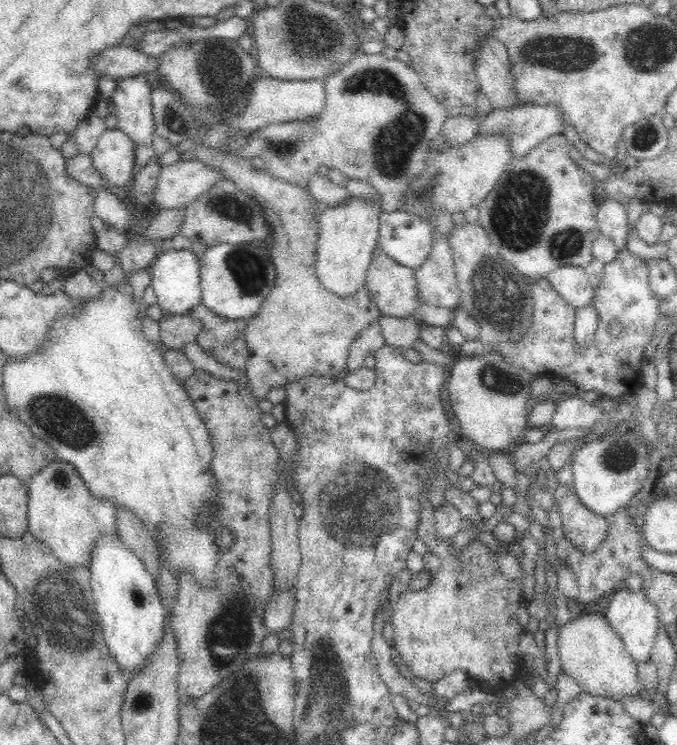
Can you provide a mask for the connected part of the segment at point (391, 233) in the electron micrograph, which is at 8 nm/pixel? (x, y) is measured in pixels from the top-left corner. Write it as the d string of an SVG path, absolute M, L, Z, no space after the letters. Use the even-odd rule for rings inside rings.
M388 212L380 216L379 247L398 264L416 270L428 260L433 251L436 233L430 224L413 219L408 212Z

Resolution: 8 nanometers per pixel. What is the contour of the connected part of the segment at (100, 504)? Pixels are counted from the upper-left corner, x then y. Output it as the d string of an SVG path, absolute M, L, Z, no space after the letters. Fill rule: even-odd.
M54 459L37 469L25 479L27 531L36 540L46 543L58 560L64 564L88 565L88 544L100 528L114 529L114 503L107 496L96 496L77 475L76 469L68 463Z

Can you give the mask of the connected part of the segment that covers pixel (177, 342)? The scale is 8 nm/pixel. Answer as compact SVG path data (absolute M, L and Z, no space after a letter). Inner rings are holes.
M168 312L159 320L160 342L170 350L180 349L184 344L195 342L200 330L202 323L189 314Z

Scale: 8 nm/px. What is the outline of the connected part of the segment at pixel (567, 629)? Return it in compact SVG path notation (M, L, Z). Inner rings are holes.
M584 613L560 629L558 655L564 674L576 681L580 691L593 698L604 698L625 705L632 698L646 702L648 690L637 674L637 664L626 651L622 638L612 630L601 614Z

